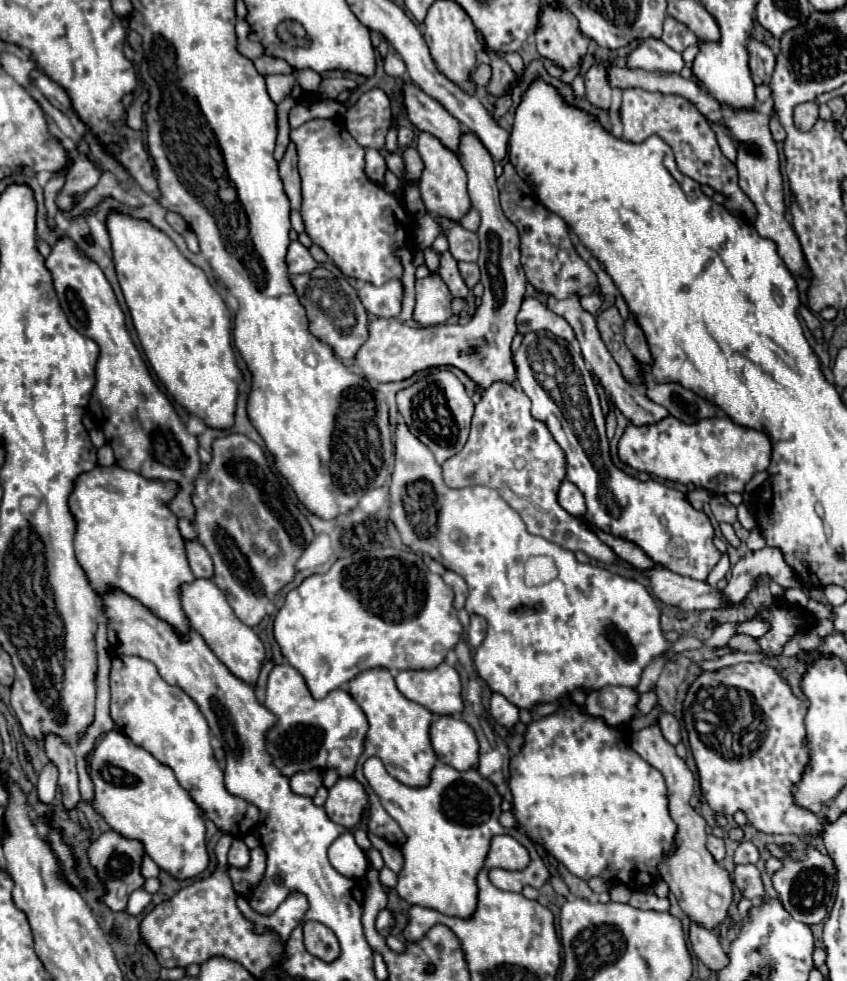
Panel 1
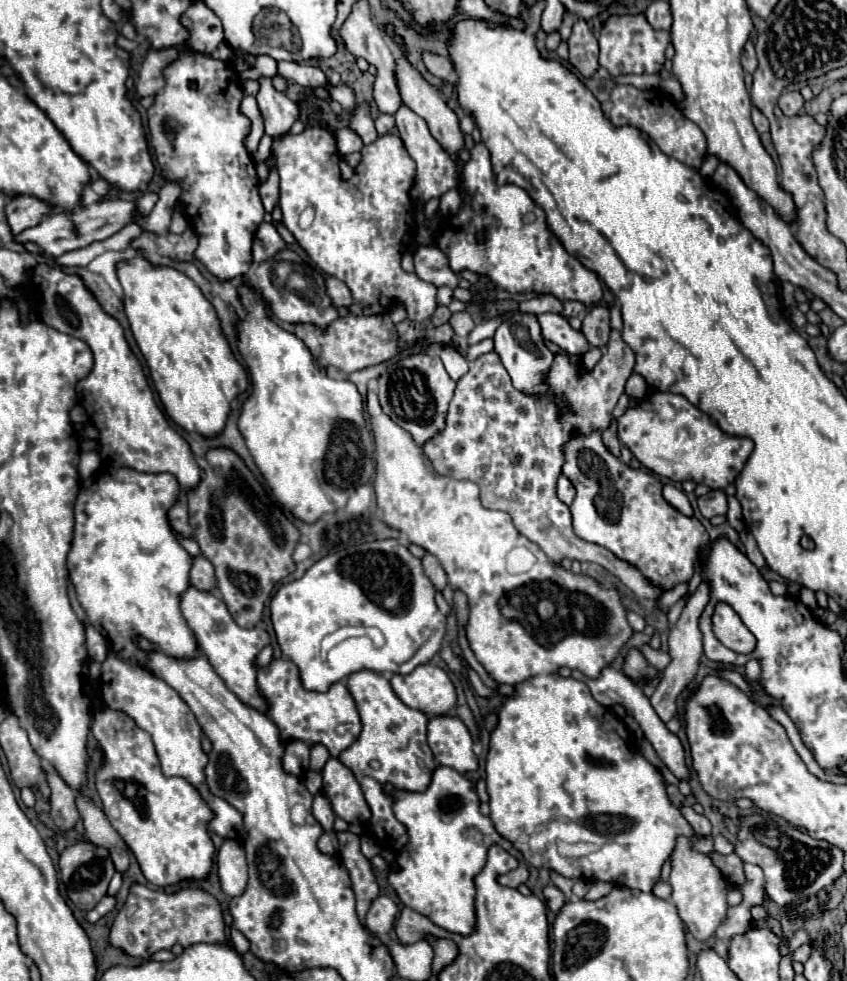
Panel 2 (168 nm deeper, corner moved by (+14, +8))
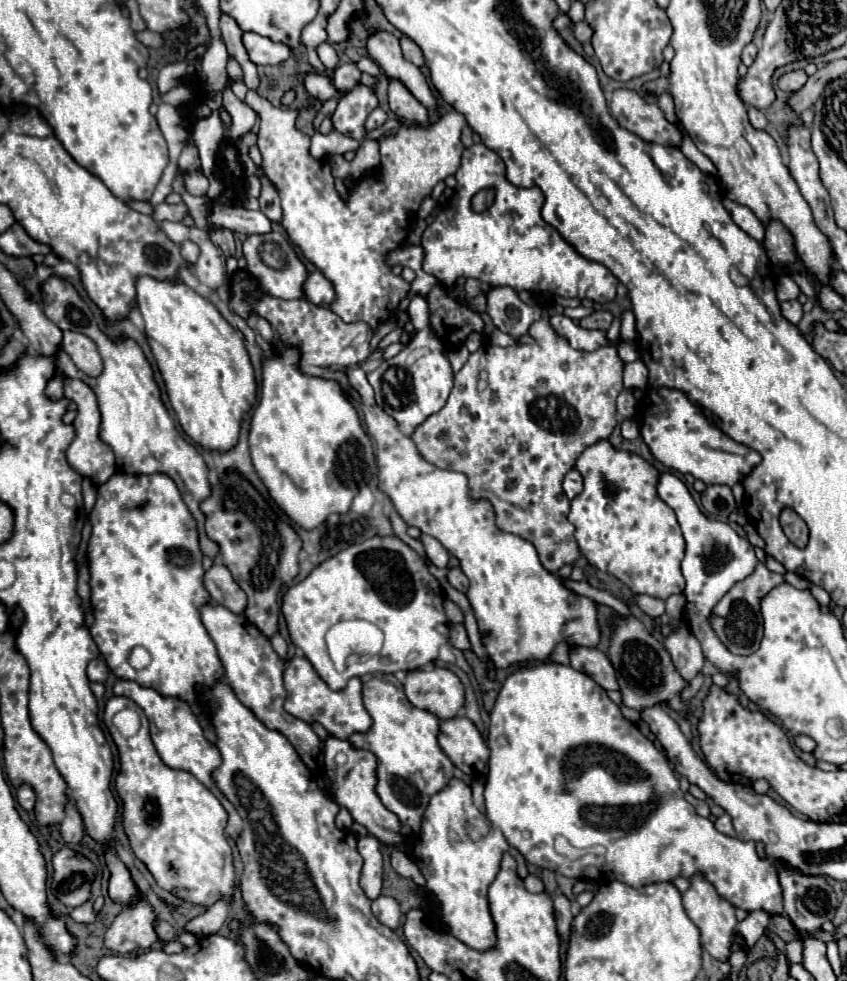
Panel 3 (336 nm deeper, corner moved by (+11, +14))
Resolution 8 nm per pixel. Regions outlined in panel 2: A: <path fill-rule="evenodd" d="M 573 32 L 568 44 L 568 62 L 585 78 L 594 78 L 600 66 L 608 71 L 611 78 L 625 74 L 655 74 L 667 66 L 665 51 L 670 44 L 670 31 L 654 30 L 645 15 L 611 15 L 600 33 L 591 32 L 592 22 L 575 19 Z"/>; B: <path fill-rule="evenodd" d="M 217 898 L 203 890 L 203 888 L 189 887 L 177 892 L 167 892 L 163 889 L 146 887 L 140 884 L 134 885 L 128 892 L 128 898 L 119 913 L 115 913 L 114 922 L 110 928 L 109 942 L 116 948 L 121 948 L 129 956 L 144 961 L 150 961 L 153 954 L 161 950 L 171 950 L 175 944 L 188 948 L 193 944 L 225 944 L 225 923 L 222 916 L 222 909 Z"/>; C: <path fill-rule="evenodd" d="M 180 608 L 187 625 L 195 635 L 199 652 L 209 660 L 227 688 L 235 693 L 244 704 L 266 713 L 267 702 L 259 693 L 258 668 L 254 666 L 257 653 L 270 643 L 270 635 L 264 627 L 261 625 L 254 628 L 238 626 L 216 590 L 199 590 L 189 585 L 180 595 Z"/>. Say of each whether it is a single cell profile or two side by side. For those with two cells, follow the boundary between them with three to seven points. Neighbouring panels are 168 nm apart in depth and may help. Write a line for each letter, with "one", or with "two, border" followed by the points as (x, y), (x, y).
A: two, border (597, 34), (599, 48), (597, 61), (600, 65)
B: one
C: one

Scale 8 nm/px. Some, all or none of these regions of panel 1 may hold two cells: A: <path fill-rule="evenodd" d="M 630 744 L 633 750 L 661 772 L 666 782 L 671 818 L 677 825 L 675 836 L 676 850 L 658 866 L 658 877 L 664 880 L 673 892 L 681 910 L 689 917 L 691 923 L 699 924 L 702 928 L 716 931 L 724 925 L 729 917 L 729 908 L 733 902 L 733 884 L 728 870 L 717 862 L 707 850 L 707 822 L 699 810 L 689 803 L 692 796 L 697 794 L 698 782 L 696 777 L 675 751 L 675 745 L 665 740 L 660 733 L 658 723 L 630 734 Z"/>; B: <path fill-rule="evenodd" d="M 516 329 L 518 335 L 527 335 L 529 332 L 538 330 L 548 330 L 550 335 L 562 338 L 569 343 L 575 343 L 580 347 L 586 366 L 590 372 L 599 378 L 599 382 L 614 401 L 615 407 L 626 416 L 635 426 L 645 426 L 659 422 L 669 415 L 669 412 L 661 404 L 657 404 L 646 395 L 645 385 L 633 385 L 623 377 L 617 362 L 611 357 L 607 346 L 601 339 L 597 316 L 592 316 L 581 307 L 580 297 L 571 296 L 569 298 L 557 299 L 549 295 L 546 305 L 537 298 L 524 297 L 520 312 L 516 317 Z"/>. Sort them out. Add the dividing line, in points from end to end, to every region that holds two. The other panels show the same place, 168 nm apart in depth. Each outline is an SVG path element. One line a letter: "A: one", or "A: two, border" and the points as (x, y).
A: one
B: two, border (546, 305), (548, 309), (561, 316), (567, 322), (575, 334), (576, 341)

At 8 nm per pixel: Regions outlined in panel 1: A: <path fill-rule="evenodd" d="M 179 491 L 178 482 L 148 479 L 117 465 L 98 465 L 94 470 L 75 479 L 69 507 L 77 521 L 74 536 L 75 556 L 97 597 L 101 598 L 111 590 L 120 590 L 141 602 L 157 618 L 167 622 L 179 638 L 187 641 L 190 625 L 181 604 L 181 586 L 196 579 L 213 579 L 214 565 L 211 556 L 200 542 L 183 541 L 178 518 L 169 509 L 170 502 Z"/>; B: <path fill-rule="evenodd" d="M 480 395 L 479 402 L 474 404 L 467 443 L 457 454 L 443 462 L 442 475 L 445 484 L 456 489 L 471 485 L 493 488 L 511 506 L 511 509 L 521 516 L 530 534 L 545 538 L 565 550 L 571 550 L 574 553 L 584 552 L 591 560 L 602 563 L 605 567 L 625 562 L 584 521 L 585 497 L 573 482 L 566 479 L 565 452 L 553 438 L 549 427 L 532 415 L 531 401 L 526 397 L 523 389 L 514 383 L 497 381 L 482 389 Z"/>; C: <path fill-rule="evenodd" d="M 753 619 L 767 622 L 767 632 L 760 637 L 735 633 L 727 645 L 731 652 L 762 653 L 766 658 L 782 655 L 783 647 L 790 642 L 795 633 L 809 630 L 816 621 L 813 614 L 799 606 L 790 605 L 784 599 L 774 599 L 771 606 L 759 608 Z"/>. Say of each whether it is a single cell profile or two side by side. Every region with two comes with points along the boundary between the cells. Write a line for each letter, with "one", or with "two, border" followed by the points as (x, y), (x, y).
A: two, border (186, 542), (184, 545), (187, 564), (195, 579)
B: two, border (565, 478), (558, 487), (557, 501), (565, 510), (582, 518)
C: one

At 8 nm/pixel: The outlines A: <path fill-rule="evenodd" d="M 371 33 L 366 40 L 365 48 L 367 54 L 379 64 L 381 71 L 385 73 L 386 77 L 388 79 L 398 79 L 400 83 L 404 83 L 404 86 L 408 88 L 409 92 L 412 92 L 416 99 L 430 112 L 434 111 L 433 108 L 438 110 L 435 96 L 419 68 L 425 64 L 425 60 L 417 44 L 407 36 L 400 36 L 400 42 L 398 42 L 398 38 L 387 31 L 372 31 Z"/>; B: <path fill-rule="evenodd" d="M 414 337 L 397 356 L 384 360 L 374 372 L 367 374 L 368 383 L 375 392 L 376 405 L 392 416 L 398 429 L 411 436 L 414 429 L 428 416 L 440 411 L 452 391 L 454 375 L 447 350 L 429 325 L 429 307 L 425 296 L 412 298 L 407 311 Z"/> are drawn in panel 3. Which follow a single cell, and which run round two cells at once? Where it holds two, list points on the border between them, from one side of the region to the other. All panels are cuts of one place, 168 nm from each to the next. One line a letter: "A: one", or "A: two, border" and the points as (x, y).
A: two, border (399, 42), (402, 55), (419, 66)
B: one

